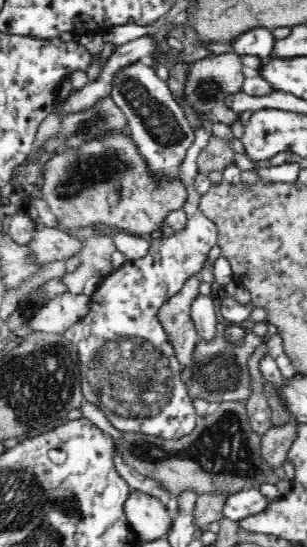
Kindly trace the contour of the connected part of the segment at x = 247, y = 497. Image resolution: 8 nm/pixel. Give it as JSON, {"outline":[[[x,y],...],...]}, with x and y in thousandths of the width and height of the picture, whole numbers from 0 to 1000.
{"outline":[[[844,894],[795,896],[739,905],[717,938],[726,947],[775,954],[788,947],[850,936],[879,918]]]}

